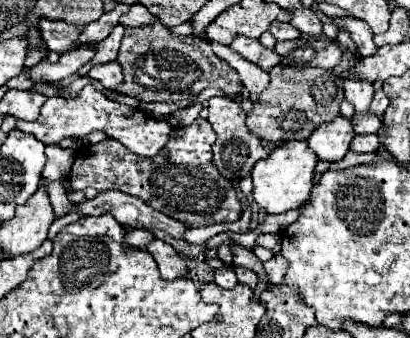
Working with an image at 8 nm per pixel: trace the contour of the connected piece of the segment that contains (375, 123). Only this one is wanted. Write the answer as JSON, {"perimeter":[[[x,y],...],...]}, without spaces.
{"perimeter":[[[355,113],[351,121],[355,133],[377,133],[381,127],[381,119],[373,113]]]}

